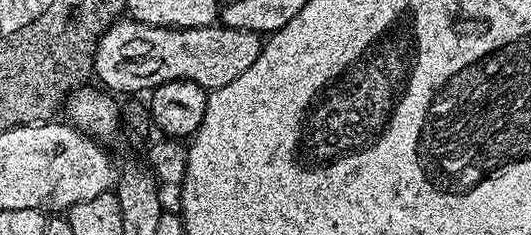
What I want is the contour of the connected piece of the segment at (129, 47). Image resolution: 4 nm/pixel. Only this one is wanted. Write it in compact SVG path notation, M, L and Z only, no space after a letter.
M116 20L115 24L102 30L99 44L95 47L94 76L97 81L99 77L98 84L102 88L115 95L139 95L142 89L154 91L157 86L170 81L196 81L205 90L220 89L247 71L257 61L262 49L262 36L244 29L218 24L197 29L166 29L160 25L147 25L144 21L123 20Z

